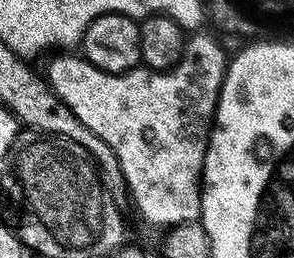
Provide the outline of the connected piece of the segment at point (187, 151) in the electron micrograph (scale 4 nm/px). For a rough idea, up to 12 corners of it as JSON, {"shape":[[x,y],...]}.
{"shape":[[206,31],[170,69],[57,55],[50,89],[123,171],[132,208],[201,215],[227,53]]}

